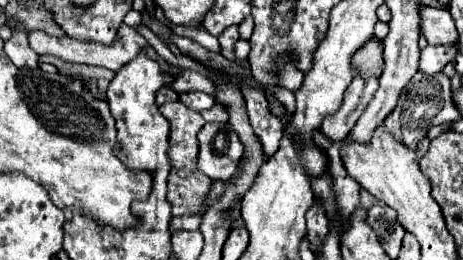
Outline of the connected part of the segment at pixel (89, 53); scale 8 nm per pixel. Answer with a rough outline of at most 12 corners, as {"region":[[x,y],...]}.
{"region":[[122,24],[114,44],[28,32],[30,48],[118,72],[140,52],[166,66],[140,32]]}

